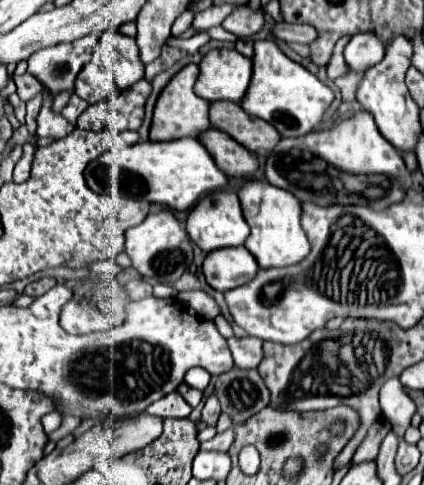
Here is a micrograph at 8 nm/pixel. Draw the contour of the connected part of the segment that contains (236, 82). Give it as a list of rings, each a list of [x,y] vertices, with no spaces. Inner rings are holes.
[[[235,49],[209,51],[199,63],[199,79],[195,93],[209,103],[233,101],[241,103],[253,75],[253,61]]]

